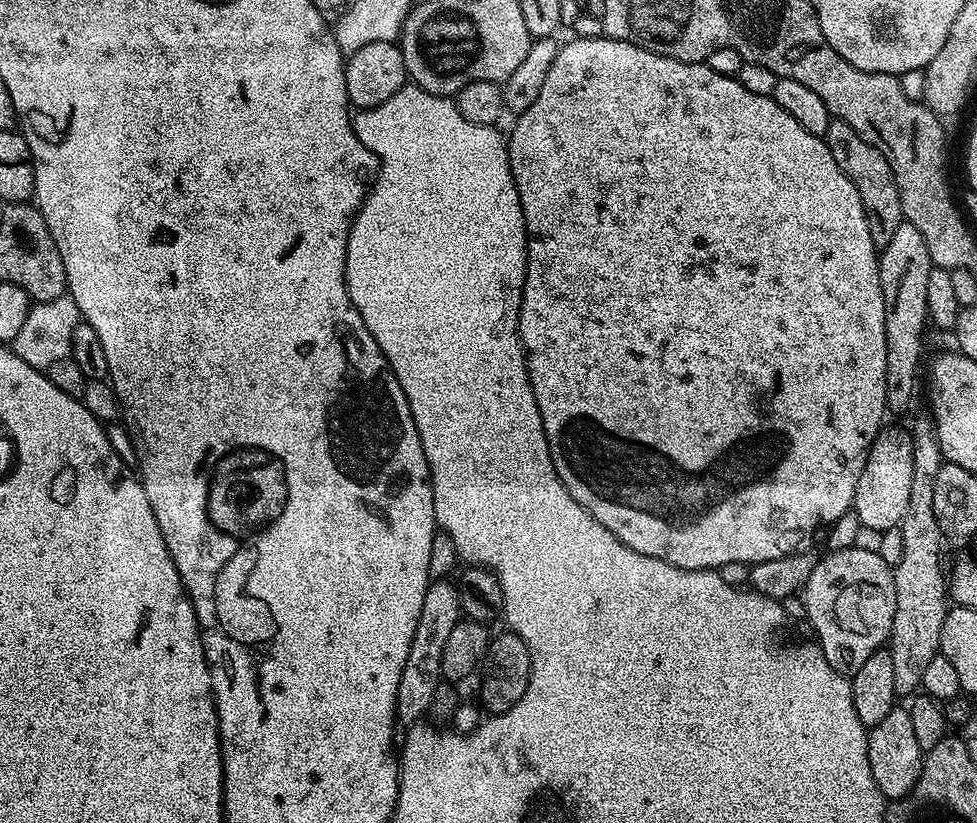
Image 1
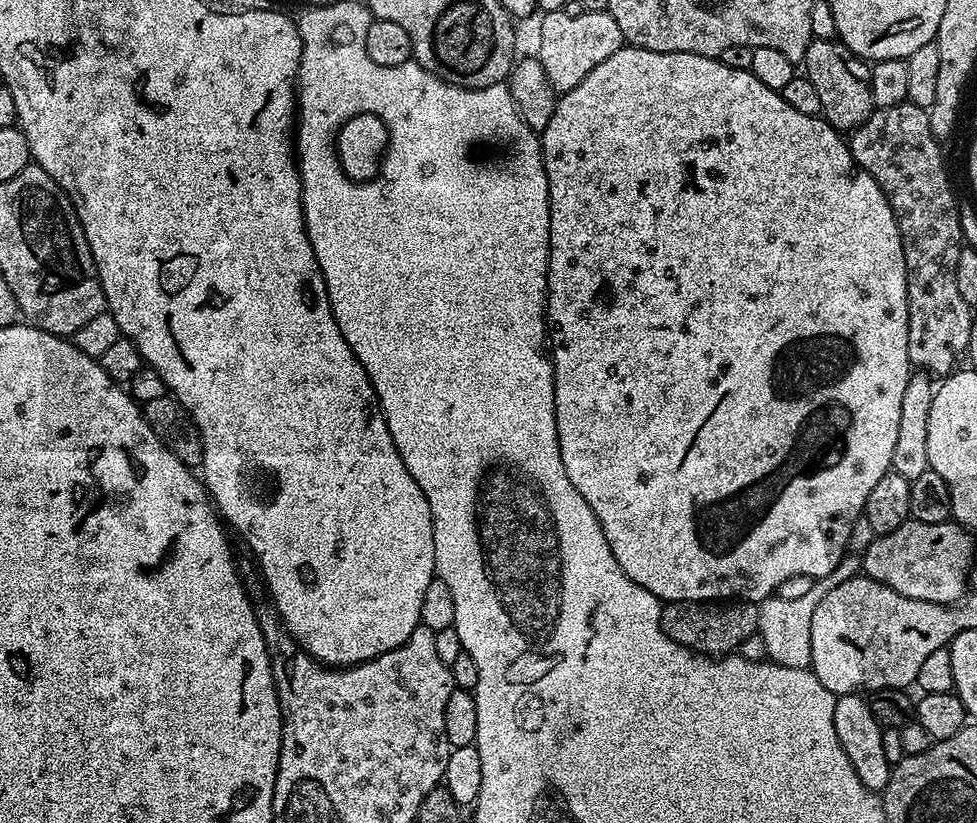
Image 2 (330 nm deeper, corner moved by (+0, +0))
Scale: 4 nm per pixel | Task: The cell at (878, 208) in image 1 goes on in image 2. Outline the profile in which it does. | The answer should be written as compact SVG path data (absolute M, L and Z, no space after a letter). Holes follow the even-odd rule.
M813 39L802 61L808 80L814 82L814 90L822 102L822 116L837 132L844 134L858 127L874 110L870 94L871 67L853 54L839 39Z

